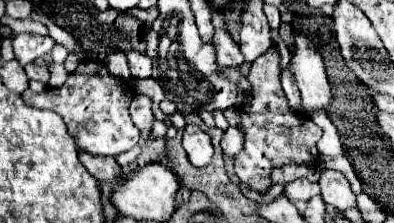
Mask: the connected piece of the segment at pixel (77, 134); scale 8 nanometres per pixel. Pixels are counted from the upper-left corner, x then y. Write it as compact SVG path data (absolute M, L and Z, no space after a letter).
M79 69L71 73L59 89L47 89L43 93L23 93L23 101L31 107L59 113L65 119L65 125L77 147L99 157L117 157L119 153L125 153L137 145L139 129L133 125L129 115L131 99L133 91L125 81L119 81L117 77L103 71L79 73Z

